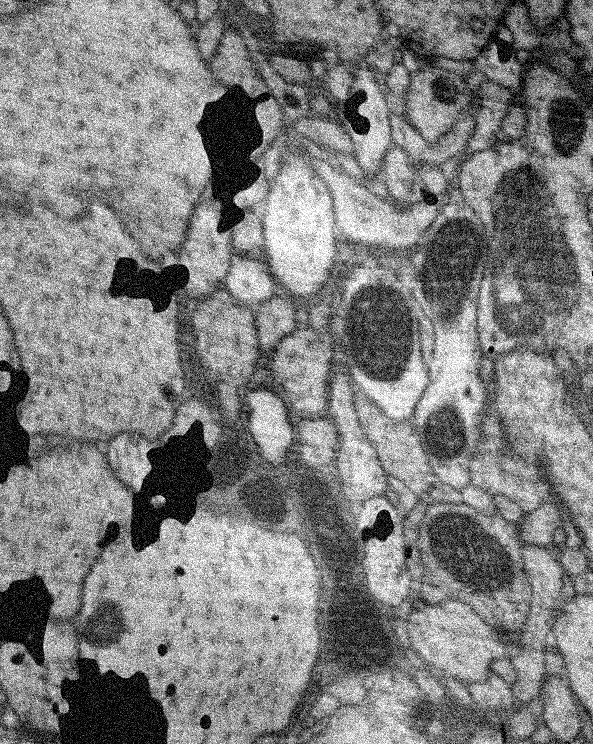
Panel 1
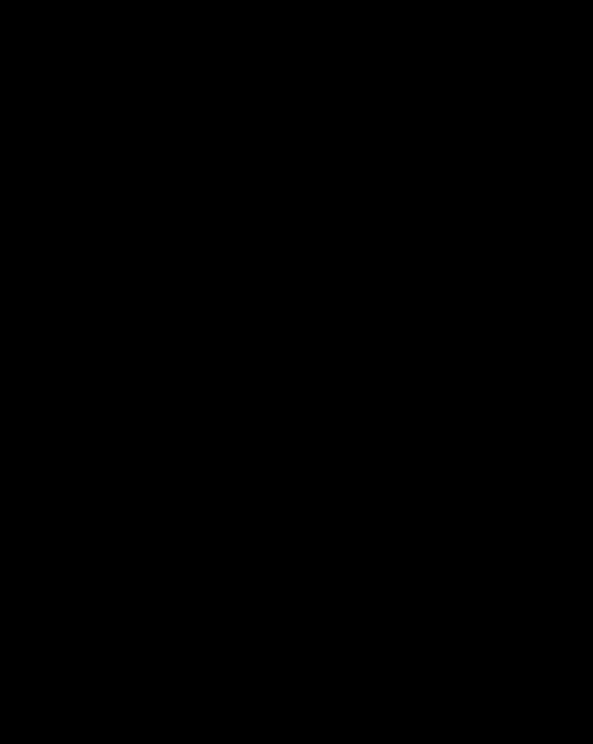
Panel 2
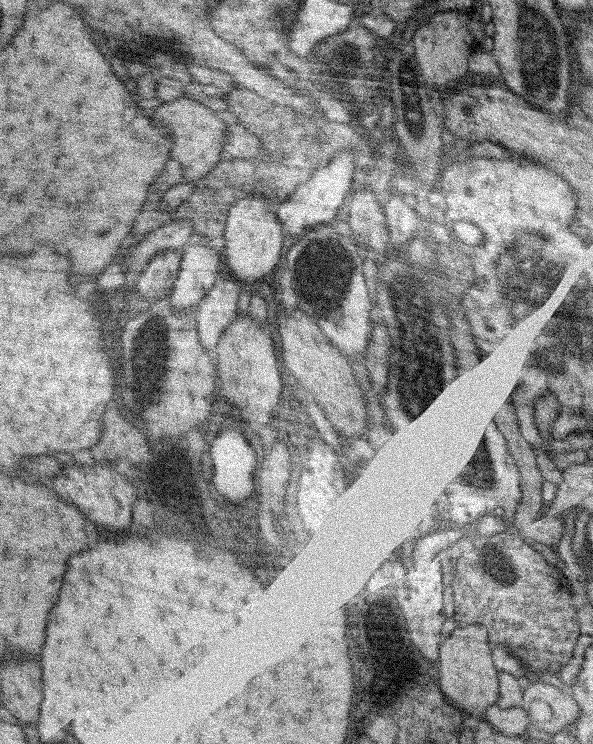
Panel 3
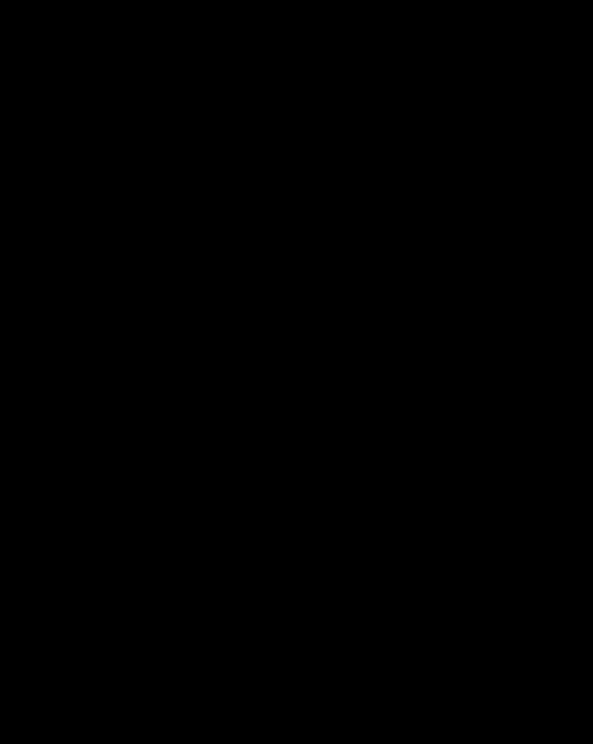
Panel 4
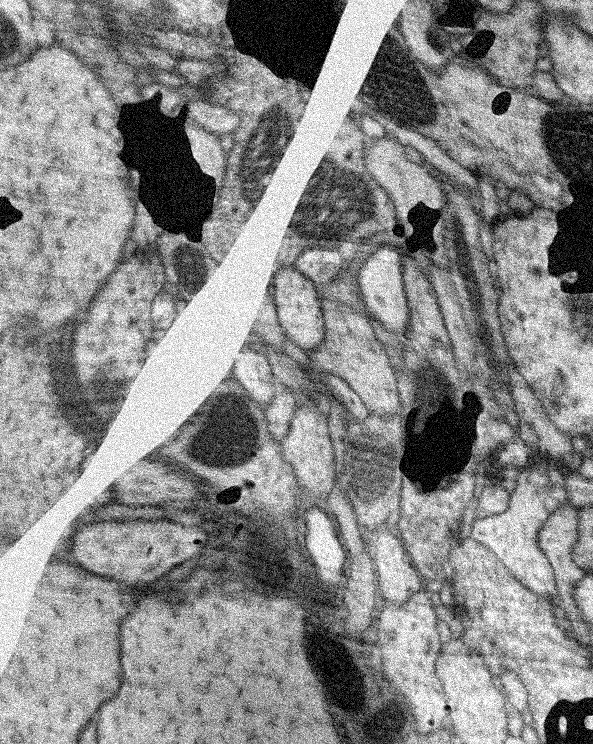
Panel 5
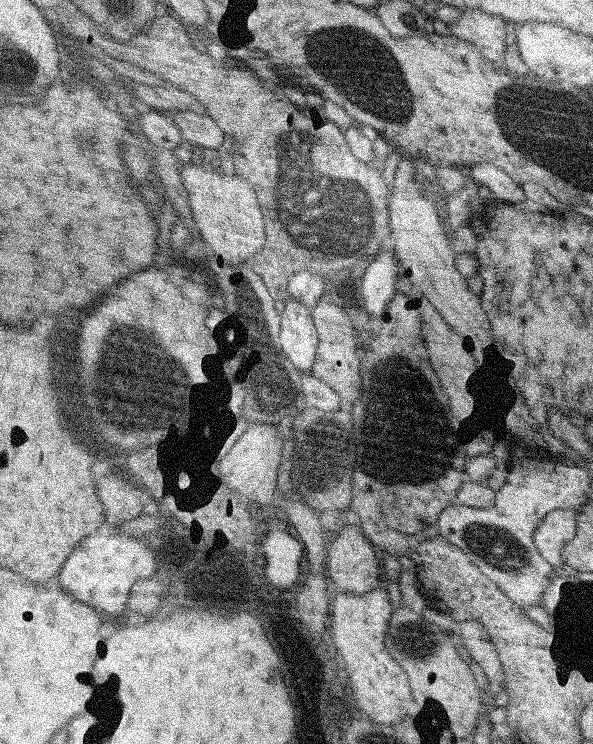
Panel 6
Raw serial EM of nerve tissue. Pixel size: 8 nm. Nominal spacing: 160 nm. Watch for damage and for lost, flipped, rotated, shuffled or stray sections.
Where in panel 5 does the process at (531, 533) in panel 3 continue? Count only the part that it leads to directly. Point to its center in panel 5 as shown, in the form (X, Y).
(560, 534)

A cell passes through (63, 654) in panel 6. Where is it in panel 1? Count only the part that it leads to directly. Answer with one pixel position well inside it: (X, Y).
(39, 535)

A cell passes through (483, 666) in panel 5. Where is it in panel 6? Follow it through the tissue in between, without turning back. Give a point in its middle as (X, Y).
(450, 698)

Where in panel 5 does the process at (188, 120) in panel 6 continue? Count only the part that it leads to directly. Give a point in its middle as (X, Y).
(215, 118)

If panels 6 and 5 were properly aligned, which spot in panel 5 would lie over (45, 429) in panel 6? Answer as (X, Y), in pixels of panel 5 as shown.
(18, 432)

